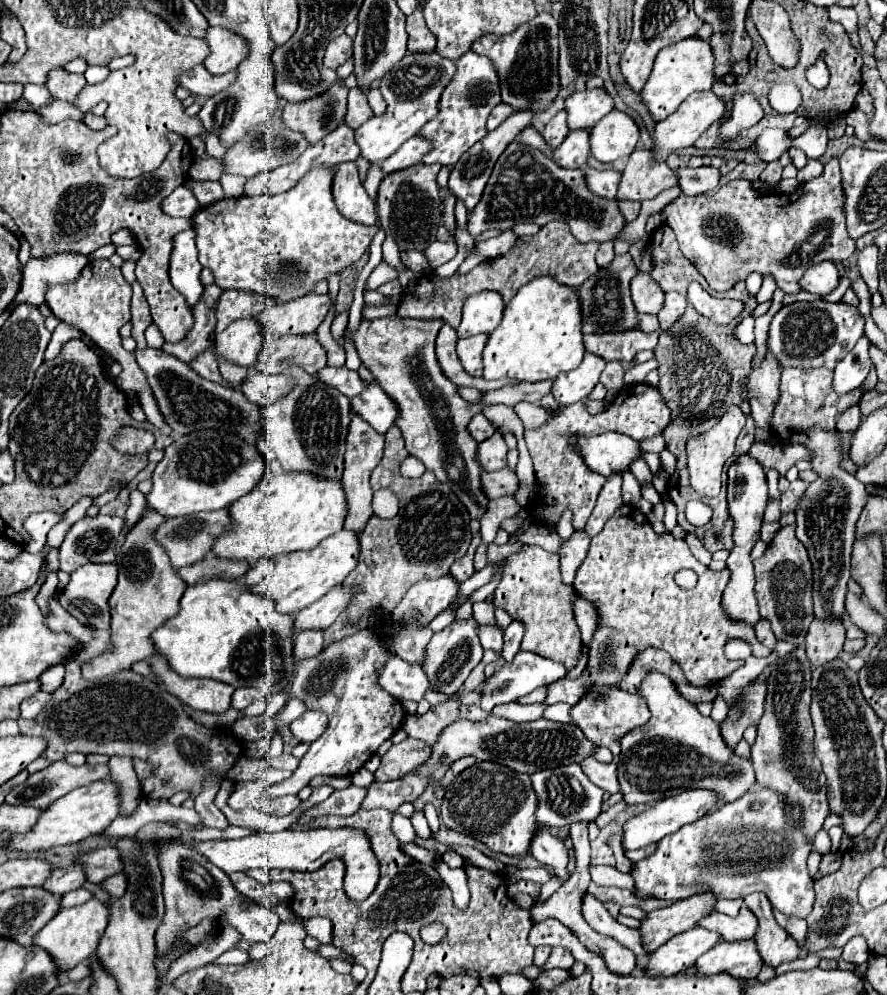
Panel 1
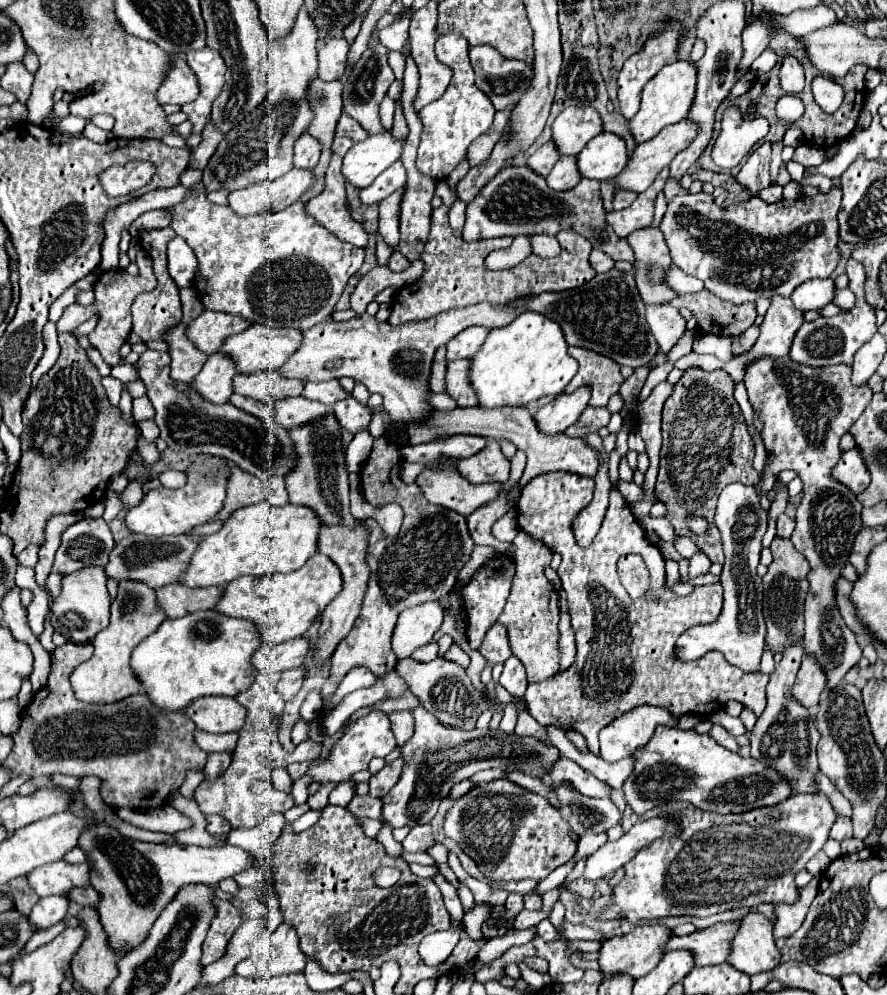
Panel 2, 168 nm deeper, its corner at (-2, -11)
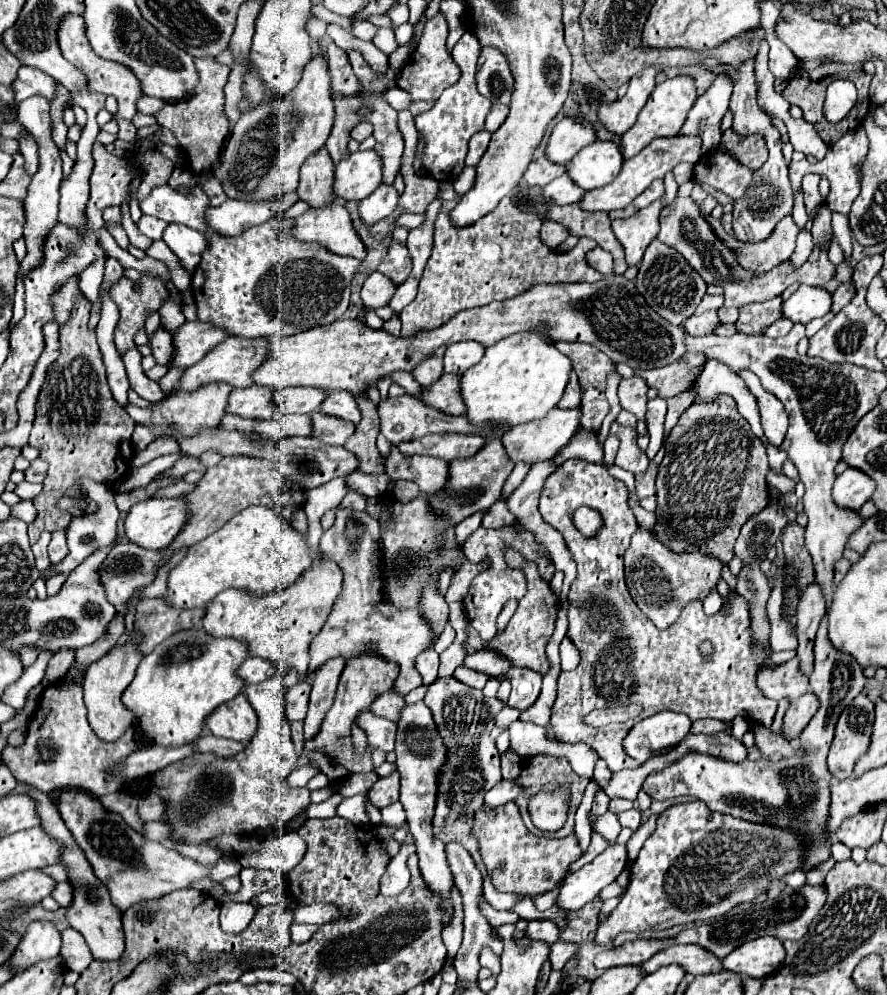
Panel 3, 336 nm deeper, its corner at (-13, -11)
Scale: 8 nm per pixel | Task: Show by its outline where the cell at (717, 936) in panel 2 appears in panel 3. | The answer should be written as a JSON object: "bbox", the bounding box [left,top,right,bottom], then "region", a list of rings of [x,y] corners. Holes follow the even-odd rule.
{"bbox":[642,944,722,976],"region":[[[694,944],[670,946],[666,950],[660,950],[658,954],[654,954],[654,958],[650,958],[642,964],[642,970],[646,974],[650,974],[650,972],[654,972],[662,966],[668,966],[668,964],[680,964],[692,976],[712,974],[712,972],[722,970],[720,958],[714,958],[708,950],[702,950],[700,946],[694,946]]]}

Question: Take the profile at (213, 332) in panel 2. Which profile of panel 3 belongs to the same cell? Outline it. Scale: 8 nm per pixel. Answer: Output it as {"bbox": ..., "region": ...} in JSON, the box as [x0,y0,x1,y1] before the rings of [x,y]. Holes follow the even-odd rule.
{"bbox":[172,322,226,366],"region":[[[186,322],[176,334],[174,334],[174,346],[176,354],[172,358],[172,366],[194,366],[198,360],[202,360],[218,342],[226,340],[226,330],[218,330],[216,326],[206,326],[206,322]]]}

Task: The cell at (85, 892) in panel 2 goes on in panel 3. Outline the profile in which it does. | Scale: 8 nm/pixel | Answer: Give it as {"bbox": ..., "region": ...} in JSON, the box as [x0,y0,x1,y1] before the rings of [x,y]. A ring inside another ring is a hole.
{"bbox":[52,880,74,908],"region":[[[66,880],[66,882],[58,882],[56,888],[54,888],[54,892],[52,892],[52,898],[54,898],[60,906],[68,908],[70,902],[74,900],[74,888],[70,886],[68,880]]]}

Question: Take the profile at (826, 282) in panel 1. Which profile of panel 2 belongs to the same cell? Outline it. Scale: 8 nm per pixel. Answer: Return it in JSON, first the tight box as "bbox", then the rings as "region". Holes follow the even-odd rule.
{"bbox":[791,278,835,312],"region":[[[833,278],[807,280],[807,282],[799,284],[799,286],[793,290],[791,300],[793,300],[795,308],[801,310],[801,312],[821,310],[823,306],[827,306],[827,304],[833,300],[833,292],[835,292]]]}

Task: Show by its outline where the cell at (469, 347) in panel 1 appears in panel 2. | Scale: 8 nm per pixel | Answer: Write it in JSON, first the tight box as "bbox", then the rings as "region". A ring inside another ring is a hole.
{"bbox":[445,362,475,408],"region":[[[449,362],[445,374],[445,392],[457,402],[459,408],[475,406],[475,392],[467,386],[467,362]]]}

